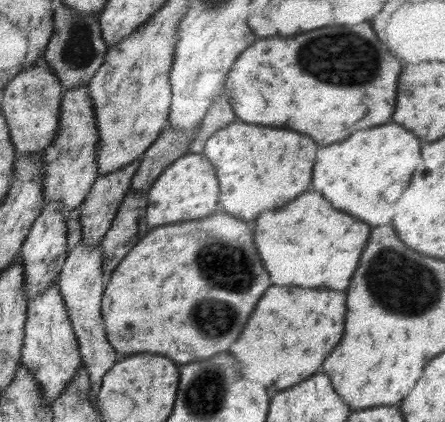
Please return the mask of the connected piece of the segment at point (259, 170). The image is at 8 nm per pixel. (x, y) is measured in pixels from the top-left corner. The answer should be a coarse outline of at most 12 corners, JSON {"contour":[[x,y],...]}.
{"contour":[[244,121],[206,142],[244,221],[312,185],[318,145]]}

